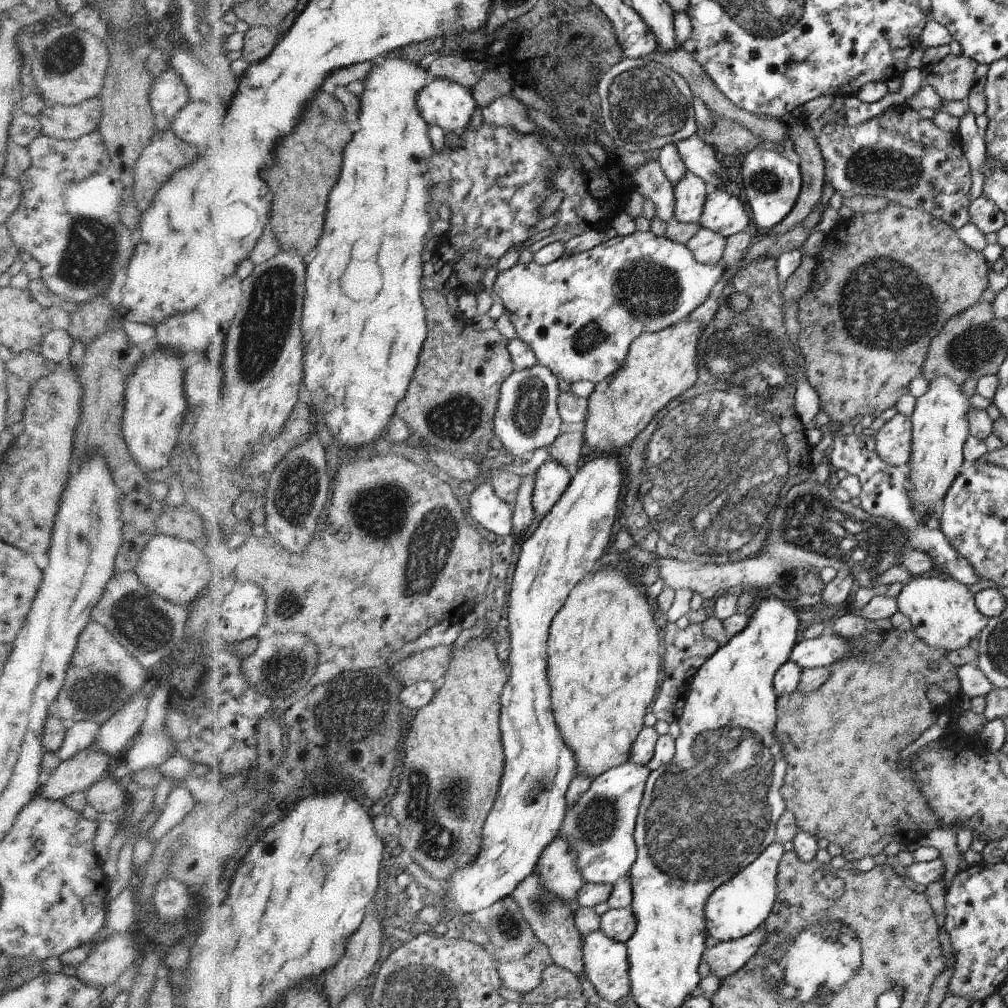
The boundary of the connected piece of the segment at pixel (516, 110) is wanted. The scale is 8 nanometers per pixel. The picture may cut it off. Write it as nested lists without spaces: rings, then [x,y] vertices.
[[[502,95],[493,100],[490,105],[482,108],[484,123],[503,125],[514,128],[516,134],[535,133],[536,123],[530,120],[526,107],[516,97]]]

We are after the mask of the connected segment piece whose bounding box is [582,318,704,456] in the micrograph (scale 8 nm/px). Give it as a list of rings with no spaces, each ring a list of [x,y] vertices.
[[[686,318],[657,333],[642,333],[633,342],[628,358],[621,368],[604,381],[595,384],[594,390],[588,398],[586,425],[583,427],[582,433],[585,443],[590,446],[591,450],[594,448],[596,452],[604,452],[606,456],[610,452],[610,448],[620,450],[620,448],[628,446],[665,406],[694,386],[694,382],[698,378],[697,346],[700,344],[703,330],[704,327],[697,320],[692,321],[690,318]]]

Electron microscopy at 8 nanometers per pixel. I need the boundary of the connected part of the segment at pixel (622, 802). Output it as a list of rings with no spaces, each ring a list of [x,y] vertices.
[[[626,761],[617,767],[606,770],[600,777],[596,777],[581,800],[565,814],[560,835],[566,837],[571,845],[579,852],[577,865],[586,878],[586,882],[616,884],[618,880],[627,877],[634,861],[637,860],[636,822],[640,812],[641,801],[644,798],[645,785],[651,770],[648,766]]]

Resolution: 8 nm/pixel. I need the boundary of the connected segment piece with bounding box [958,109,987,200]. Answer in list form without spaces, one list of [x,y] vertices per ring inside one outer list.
[[[968,109],[964,116],[959,118],[960,138],[962,138],[962,148],[966,154],[969,167],[972,168],[972,190],[970,198],[974,200],[983,194],[985,164],[987,150],[985,147],[985,137],[980,132],[975,121],[976,115]]]

